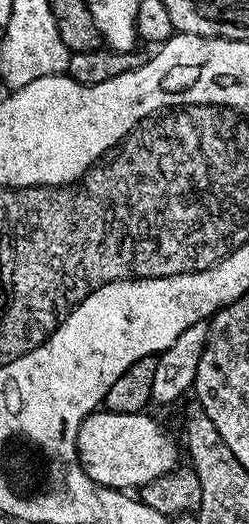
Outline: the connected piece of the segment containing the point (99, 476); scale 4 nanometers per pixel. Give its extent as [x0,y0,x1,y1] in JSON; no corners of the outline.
[76,411,179,491]

